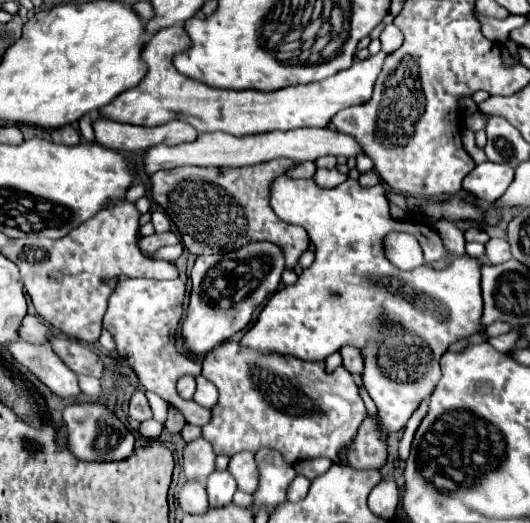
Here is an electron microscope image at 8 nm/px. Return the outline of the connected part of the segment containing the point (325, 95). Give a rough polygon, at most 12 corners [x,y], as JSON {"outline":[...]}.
{"outline":[[184,25],[142,49],[148,75],[98,113],[180,119],[234,137],[326,127],[372,97],[388,53],[272,93],[214,89],[172,59]]}

